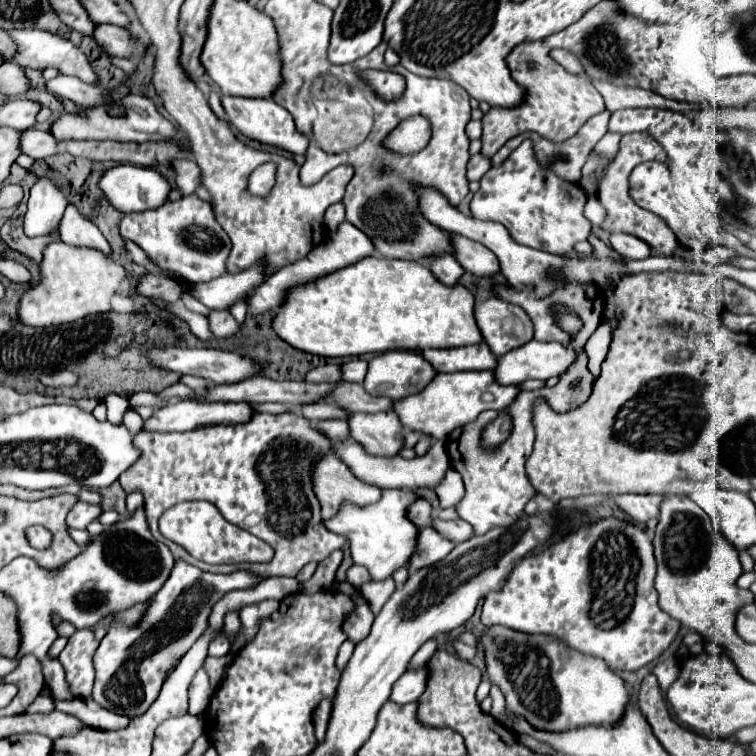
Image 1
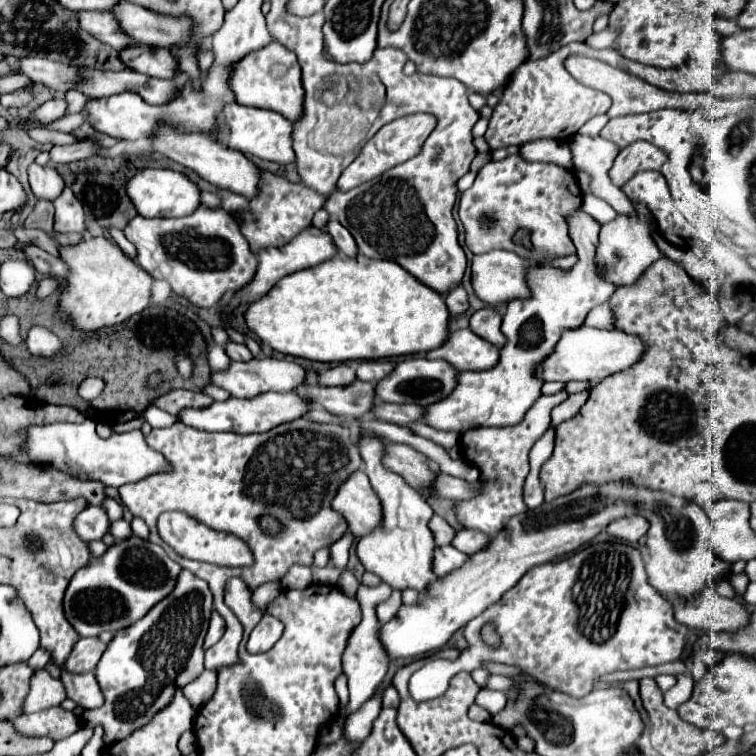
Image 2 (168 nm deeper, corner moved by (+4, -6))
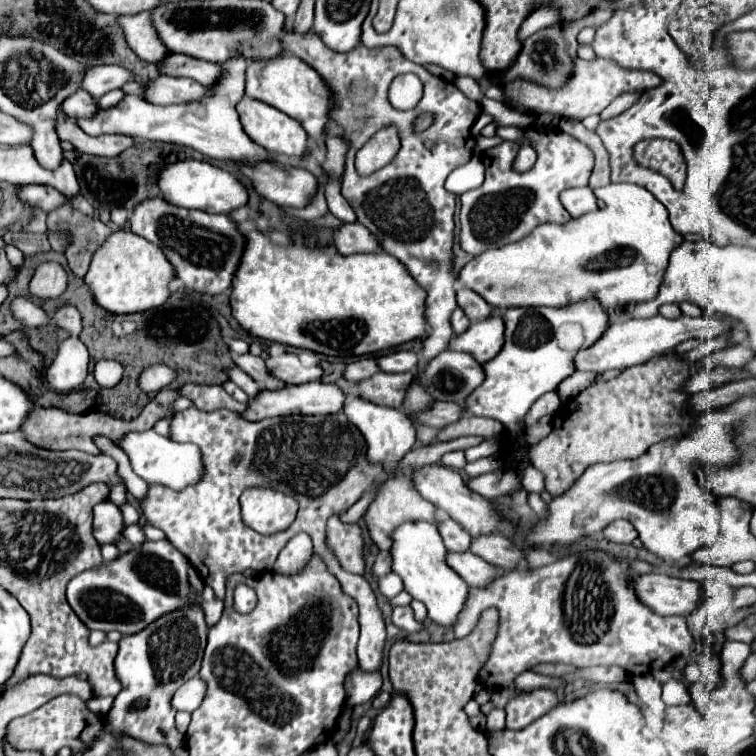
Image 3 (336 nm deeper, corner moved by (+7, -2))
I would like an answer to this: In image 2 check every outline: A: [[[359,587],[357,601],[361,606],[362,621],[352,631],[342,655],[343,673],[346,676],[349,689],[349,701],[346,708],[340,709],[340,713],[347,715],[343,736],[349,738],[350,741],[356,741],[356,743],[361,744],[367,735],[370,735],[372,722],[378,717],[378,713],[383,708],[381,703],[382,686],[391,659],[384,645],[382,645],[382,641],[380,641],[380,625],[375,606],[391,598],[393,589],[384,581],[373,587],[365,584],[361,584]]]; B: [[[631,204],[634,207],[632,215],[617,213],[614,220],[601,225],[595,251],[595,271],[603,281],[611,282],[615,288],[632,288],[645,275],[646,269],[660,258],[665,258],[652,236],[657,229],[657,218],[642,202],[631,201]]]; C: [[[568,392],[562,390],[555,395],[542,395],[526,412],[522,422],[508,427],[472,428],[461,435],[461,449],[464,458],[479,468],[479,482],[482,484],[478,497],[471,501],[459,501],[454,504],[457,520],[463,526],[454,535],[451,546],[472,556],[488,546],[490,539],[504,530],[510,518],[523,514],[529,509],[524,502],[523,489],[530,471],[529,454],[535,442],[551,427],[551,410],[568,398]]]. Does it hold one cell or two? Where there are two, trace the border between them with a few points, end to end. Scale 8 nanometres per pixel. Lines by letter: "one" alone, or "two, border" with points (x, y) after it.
A: two, border (381, 688), (357, 709), (347, 715)
B: one
C: two, border (464, 528), (477, 529), (490, 538)

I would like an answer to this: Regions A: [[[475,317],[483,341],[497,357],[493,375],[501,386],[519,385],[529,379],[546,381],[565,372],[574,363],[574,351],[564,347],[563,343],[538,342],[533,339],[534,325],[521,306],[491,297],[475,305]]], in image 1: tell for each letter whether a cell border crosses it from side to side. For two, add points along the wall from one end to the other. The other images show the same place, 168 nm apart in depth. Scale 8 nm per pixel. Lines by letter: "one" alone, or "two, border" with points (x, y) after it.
A: two, border (533, 339), (515, 347), (497, 357)

